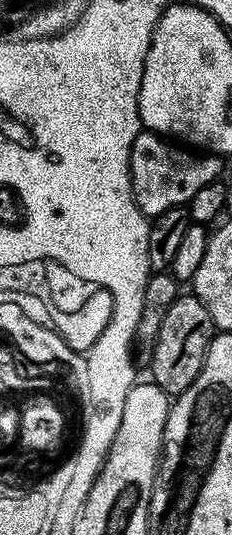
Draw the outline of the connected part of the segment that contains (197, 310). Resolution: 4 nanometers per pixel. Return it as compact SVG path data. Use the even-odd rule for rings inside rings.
M192 293L179 294L172 309L168 309L168 313L164 313L164 325L160 325L160 333L156 337L156 349L148 364L148 370L154 374L151 375L153 383L171 397L177 397L186 392L188 385L192 385L192 381L196 381L215 334L216 328L206 306Z

